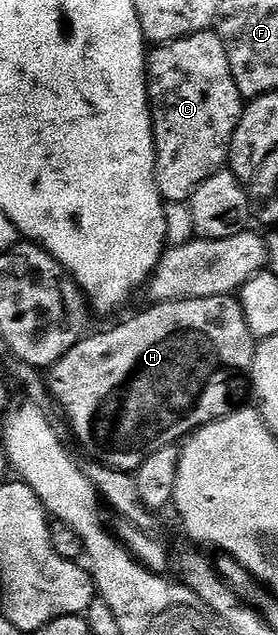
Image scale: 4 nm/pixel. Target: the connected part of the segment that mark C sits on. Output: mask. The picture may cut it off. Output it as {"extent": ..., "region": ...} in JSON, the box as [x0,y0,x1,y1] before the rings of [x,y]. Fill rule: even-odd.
{"extent":[145,29,243,202],"region":[[[216,29],[154,45],[147,54],[145,83],[149,89],[149,112],[153,115],[153,144],[157,147],[157,187],[165,202],[188,202],[203,180],[215,176],[228,163],[229,145],[243,109],[227,48]]]}

